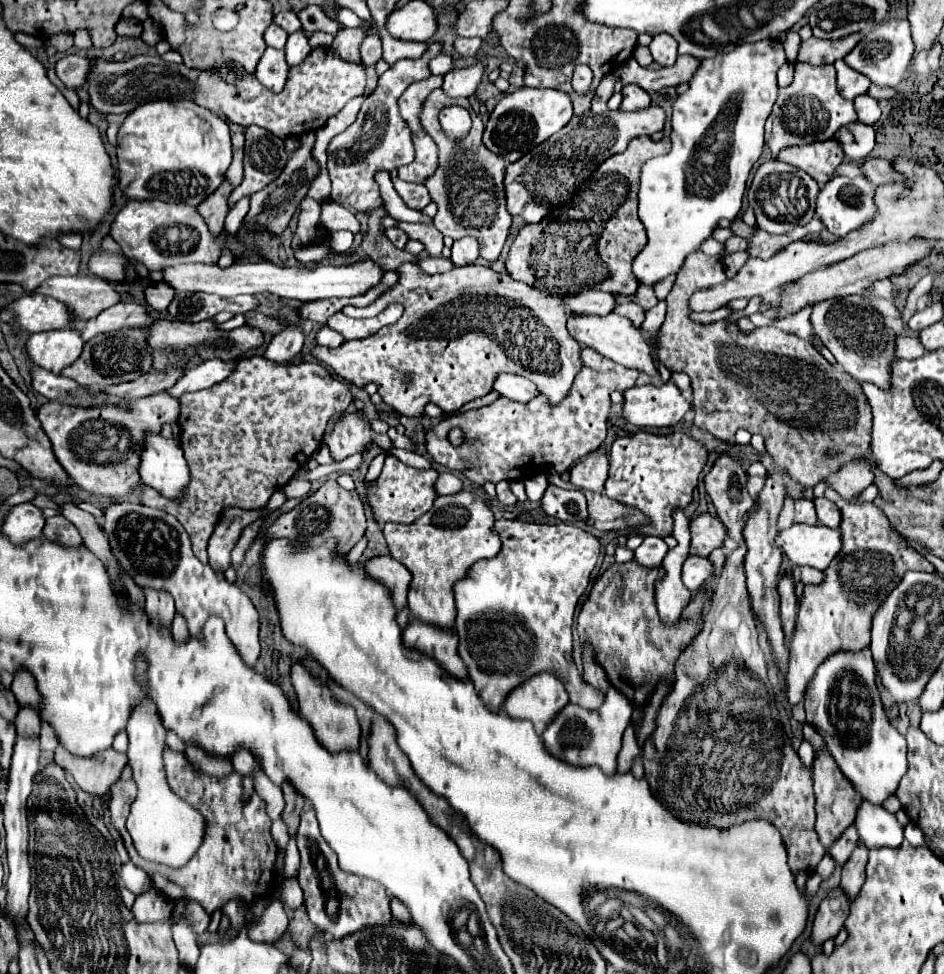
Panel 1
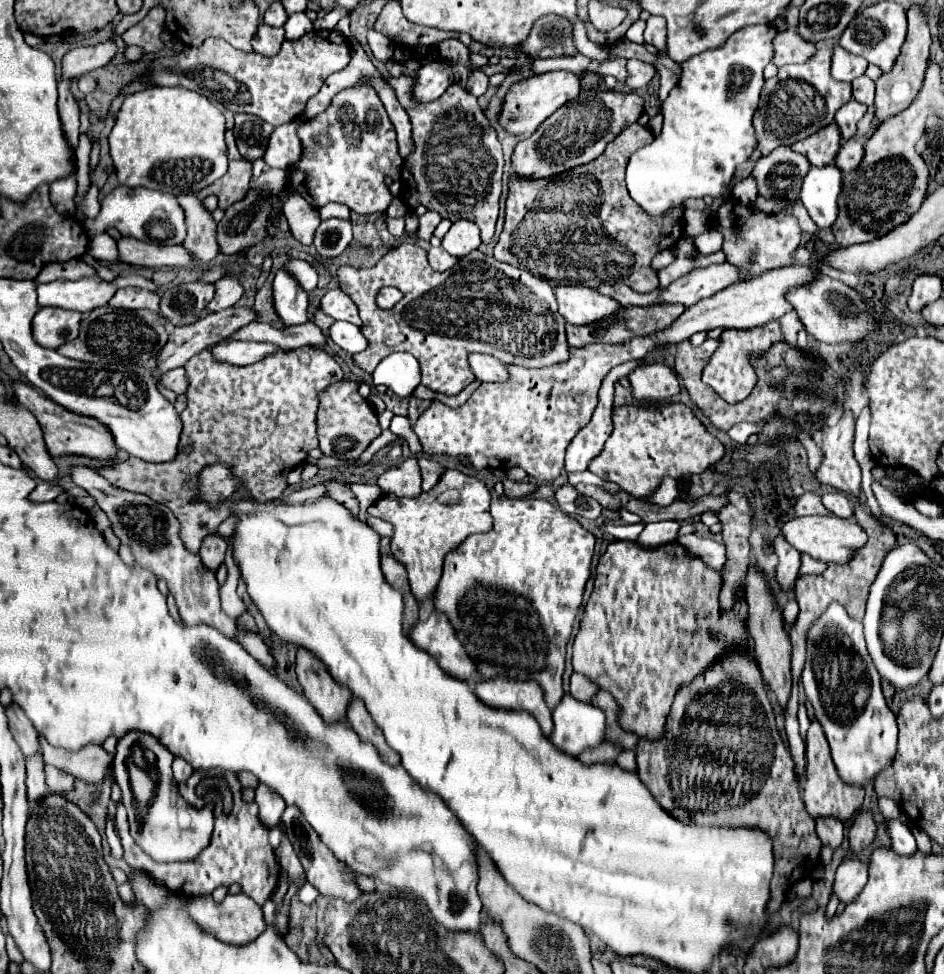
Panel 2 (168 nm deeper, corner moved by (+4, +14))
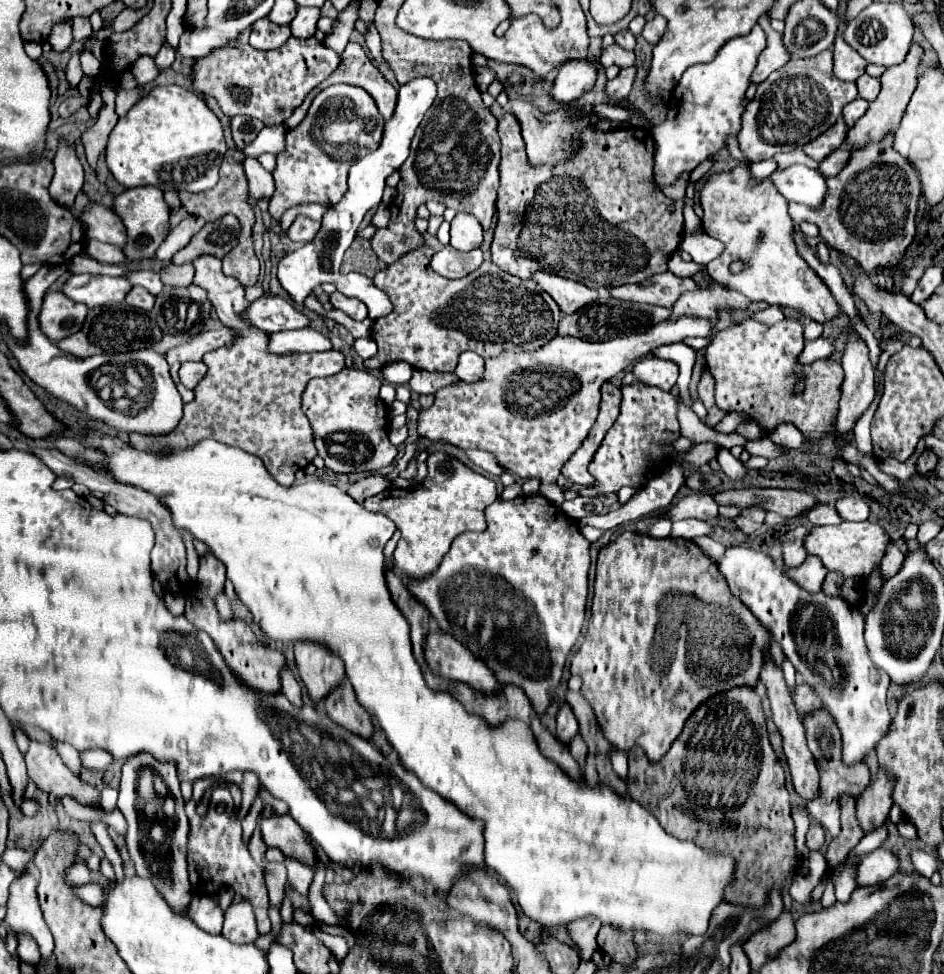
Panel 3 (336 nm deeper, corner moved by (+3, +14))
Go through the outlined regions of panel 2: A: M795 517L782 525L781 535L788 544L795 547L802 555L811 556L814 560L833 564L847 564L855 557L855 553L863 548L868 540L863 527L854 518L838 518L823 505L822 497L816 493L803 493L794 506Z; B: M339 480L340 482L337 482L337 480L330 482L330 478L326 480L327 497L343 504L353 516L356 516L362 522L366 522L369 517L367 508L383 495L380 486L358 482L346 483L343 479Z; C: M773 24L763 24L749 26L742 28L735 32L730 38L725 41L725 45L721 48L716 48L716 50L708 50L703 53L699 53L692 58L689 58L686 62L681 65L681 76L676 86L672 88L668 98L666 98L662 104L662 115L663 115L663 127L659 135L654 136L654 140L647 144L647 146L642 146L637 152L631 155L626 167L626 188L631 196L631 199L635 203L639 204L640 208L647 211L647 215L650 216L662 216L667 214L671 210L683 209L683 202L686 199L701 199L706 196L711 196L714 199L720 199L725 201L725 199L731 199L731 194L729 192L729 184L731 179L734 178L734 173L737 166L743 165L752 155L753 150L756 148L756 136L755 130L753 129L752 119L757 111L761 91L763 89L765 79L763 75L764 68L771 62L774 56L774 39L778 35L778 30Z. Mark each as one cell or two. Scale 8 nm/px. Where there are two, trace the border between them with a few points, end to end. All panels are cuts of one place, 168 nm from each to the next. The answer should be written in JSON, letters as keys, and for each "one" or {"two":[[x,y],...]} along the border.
{"A":{"two":[[831,515],[812,514],[795,517]]},"B":{"two":[[347,483],[350,491],[358,501],[359,509],[357,516]]},"C":"one"}

